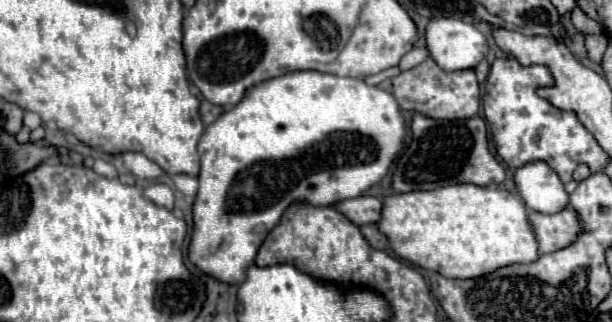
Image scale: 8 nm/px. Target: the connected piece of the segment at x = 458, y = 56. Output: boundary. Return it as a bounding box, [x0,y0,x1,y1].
[425,19,489,71]

